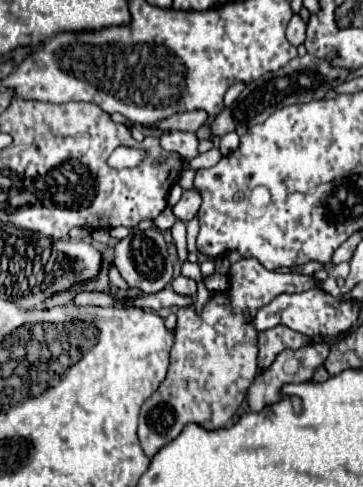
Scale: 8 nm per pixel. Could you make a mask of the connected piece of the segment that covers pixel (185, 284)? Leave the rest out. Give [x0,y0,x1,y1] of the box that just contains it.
[172,276,196,296]

